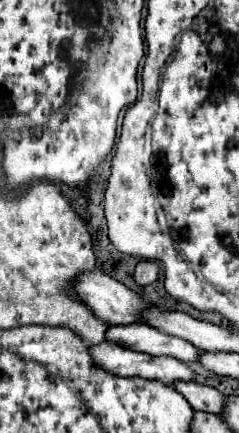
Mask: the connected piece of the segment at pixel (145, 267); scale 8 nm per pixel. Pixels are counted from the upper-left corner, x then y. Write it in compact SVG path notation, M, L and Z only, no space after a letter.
M141 260L139 264L137 264L137 268L135 268L135 274L133 274L133 278L135 278L135 282L139 284L139 286L149 286L151 282L155 282L157 280L157 264L153 264L153 262L149 262L149 260Z

